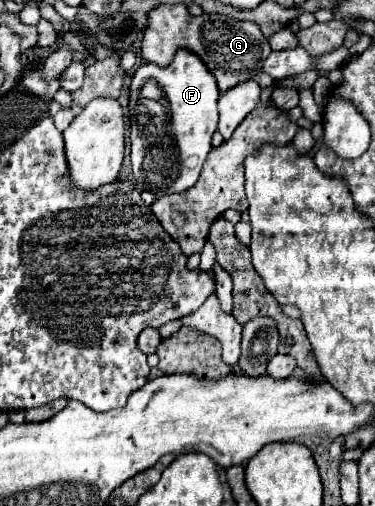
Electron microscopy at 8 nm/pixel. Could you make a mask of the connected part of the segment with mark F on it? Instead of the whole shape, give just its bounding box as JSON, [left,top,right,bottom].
[130,48,220,196]

